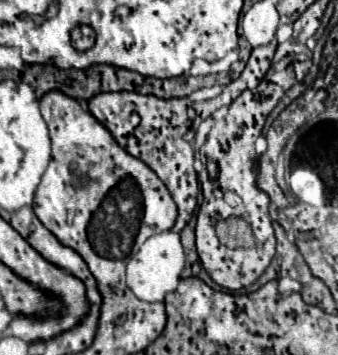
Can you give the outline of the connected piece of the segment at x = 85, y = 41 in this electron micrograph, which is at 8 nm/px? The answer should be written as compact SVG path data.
M76 26L72 32L70 32L70 38L72 38L72 46L76 50L88 50L94 46L94 30L90 26Z

